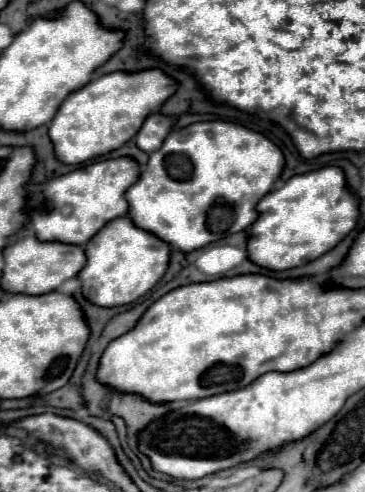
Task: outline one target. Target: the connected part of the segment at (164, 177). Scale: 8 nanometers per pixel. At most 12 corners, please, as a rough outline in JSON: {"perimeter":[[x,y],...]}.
{"perimeter":[[227,121],[167,135],[127,189],[137,227],[193,251],[253,225],[285,169]]}

